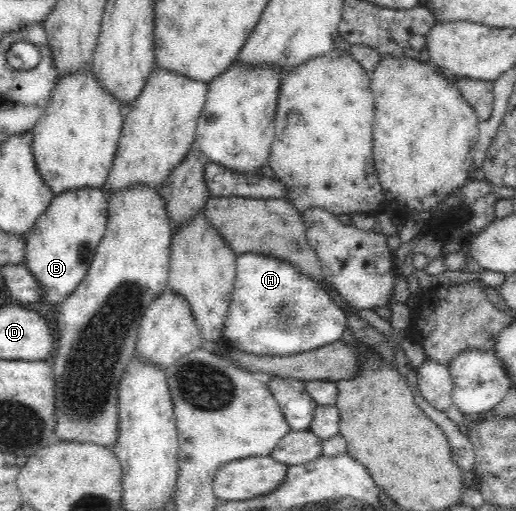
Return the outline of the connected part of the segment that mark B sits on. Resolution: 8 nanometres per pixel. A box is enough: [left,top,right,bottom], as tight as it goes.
[25,188,108,304]

